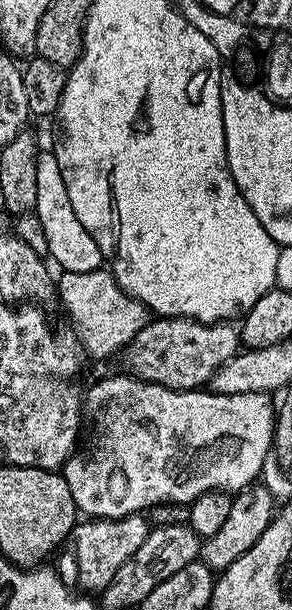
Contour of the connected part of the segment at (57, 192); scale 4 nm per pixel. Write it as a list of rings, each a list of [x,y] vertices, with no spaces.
[[[42,150],[38,154],[33,215],[38,216],[40,226],[44,226],[49,259],[54,259],[62,272],[92,272],[103,267],[102,251],[100,246],[96,246],[96,238],[92,238],[92,234],[80,226],[80,218],[76,218],[76,210],[72,210],[72,202],[68,202],[68,186],[64,186],[64,174],[60,174],[58,158],[53,151]]]

